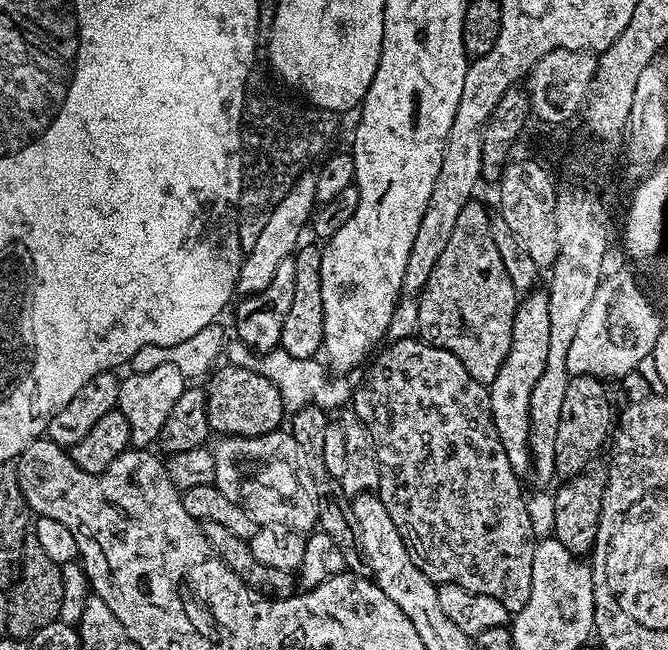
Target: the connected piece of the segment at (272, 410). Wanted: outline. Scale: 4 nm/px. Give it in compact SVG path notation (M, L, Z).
M225 363L223 367L217 367L207 377L209 380L208 384L206 383L206 414L209 429L213 433L220 432L216 434L236 436L261 436L277 431L283 425L280 423L286 419L286 413L282 406L282 394L278 394L274 382L237 364Z

